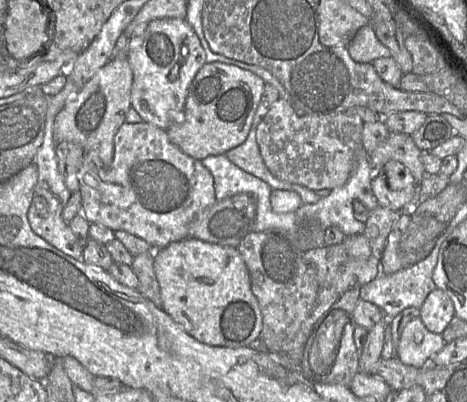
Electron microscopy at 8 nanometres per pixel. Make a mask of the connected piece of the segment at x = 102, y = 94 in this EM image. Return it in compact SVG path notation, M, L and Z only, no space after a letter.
M112 58L83 86L74 98L68 100L54 122L54 138L58 142L72 142L84 151L98 167L109 167L114 156L114 136L126 122L131 108L133 72L128 58Z

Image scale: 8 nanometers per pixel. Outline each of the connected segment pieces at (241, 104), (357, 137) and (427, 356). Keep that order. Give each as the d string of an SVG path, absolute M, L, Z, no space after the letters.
M221 62L205 63L189 87L183 122L166 130L170 142L200 161L241 145L249 134L264 85L263 79L250 71Z
M278 98L258 125L256 141L265 165L276 178L312 191L320 190L316 193L322 198L348 181L356 165L358 147L362 146L362 129L363 121L352 109L331 116L299 116L286 100Z
M418 317L405 326L397 347L397 358L403 364L425 368L445 344L442 334L430 332Z

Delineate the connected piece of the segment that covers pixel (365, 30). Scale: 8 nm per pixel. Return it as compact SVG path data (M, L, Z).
M365 25L356 32L348 49L351 58L358 63L372 63L378 58L390 57L389 49L380 42L371 25Z

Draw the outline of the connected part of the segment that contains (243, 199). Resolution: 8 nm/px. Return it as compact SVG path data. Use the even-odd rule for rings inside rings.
M237 194L203 211L190 225L189 238L207 243L237 248L244 237L253 231L257 212L257 199L252 194Z

